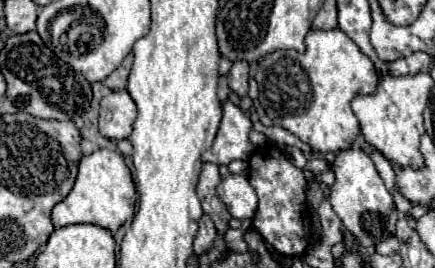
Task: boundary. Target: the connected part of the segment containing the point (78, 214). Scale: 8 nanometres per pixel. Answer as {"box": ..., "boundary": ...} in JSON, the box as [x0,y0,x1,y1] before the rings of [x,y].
{"box":[52,149,136,233],"boundary":[[[98,149],[80,159],[76,183],[68,197],[52,209],[52,223],[56,229],[74,223],[94,223],[114,233],[120,229],[120,225],[124,225],[126,219],[134,215],[134,203],[136,189],[124,157],[118,151]]]}

